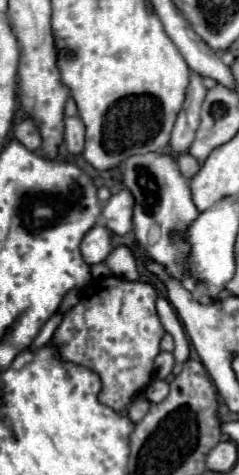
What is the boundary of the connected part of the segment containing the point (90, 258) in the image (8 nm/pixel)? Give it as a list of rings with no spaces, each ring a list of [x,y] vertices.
[[[94,226],[82,240],[80,252],[84,256],[84,262],[94,266],[100,264],[108,258],[112,252],[112,240],[110,240],[110,230],[104,226]]]

